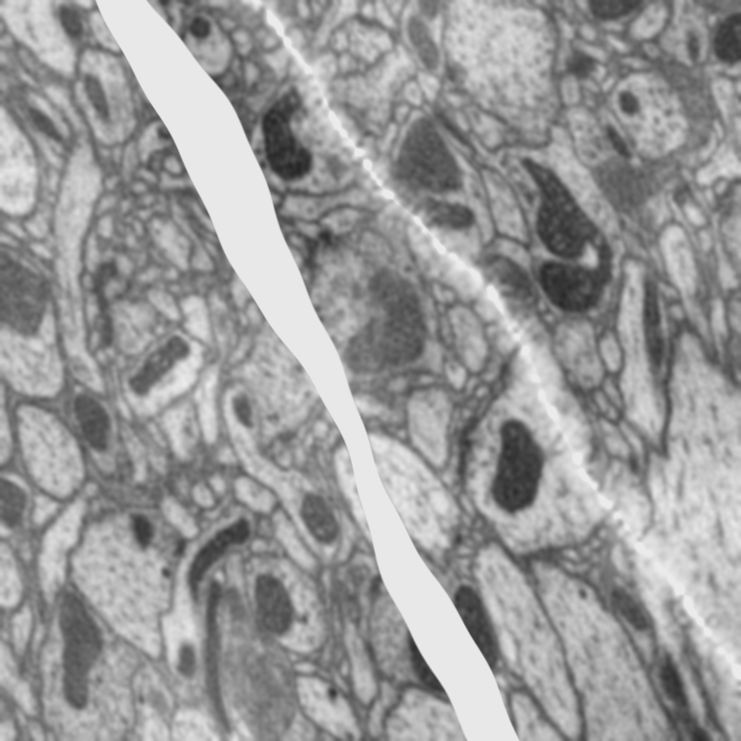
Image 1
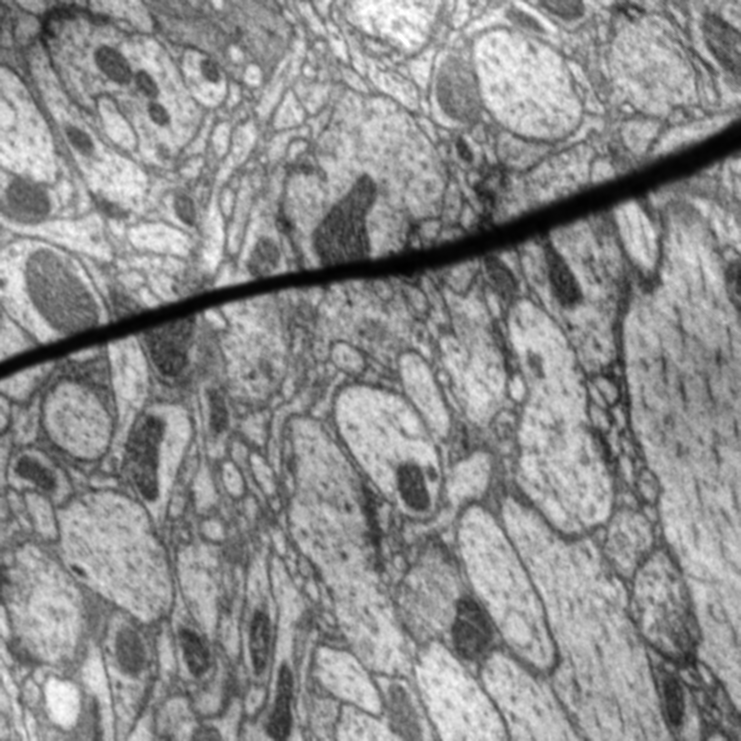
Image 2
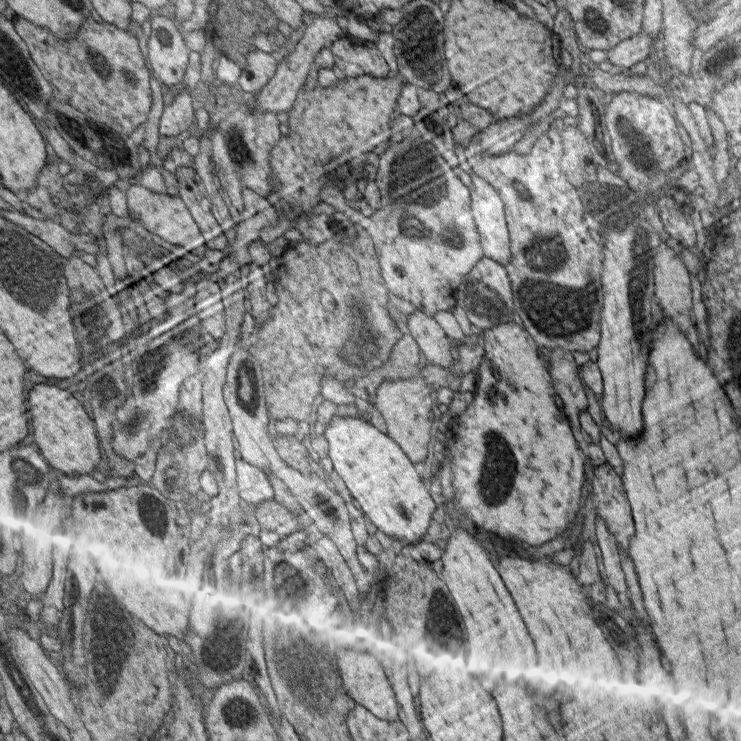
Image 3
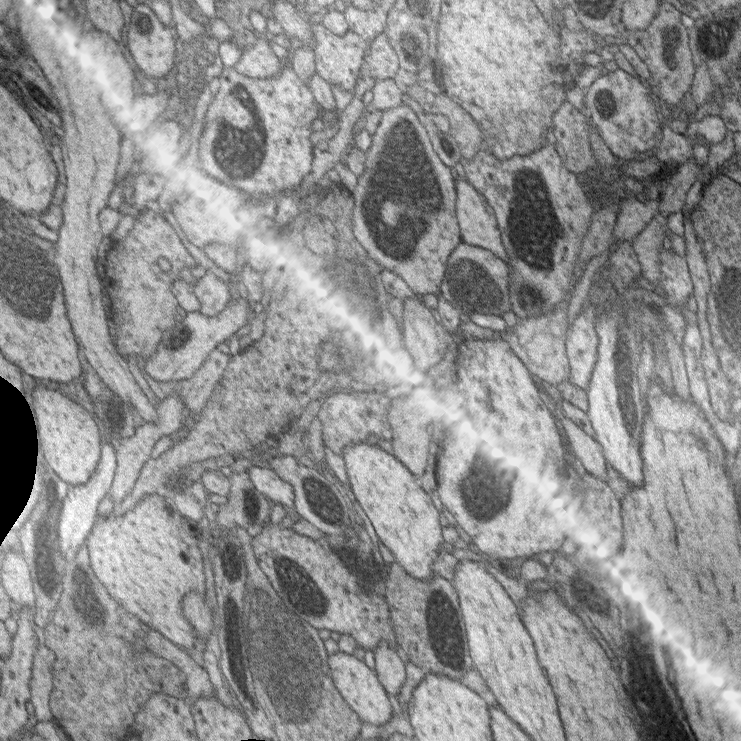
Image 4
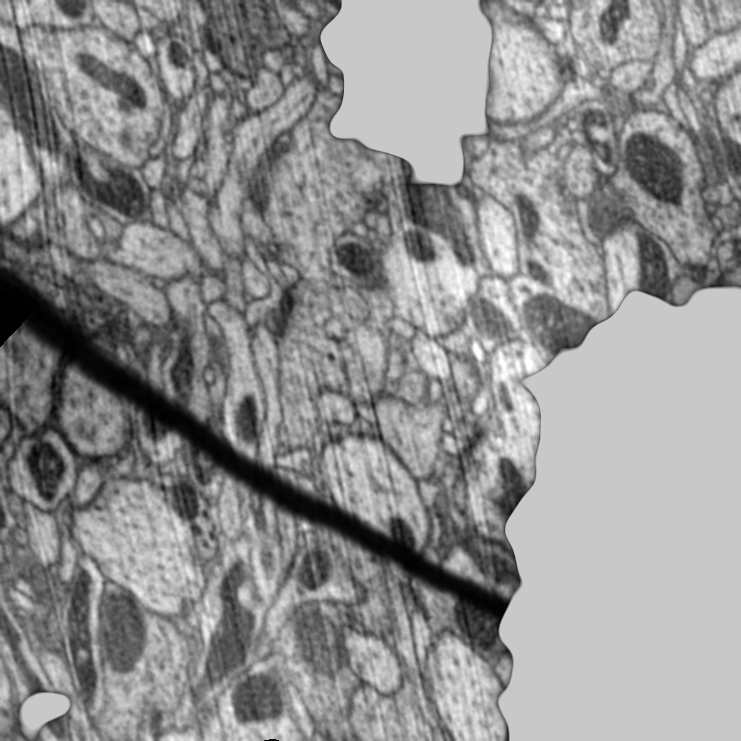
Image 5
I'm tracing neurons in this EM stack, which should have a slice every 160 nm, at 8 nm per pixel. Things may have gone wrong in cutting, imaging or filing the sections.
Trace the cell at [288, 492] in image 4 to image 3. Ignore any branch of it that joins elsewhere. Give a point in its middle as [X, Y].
[255, 486]

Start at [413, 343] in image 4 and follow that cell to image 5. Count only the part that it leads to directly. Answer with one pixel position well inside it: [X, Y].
[433, 361]

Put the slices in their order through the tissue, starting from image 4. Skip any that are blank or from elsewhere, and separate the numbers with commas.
4, 1, 3, 5, 2

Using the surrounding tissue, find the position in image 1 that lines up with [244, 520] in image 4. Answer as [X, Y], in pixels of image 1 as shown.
[226, 531]

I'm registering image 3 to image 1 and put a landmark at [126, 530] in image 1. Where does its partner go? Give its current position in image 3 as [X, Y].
[131, 509]

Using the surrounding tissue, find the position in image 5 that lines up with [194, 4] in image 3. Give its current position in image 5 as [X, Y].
[197, 16]

